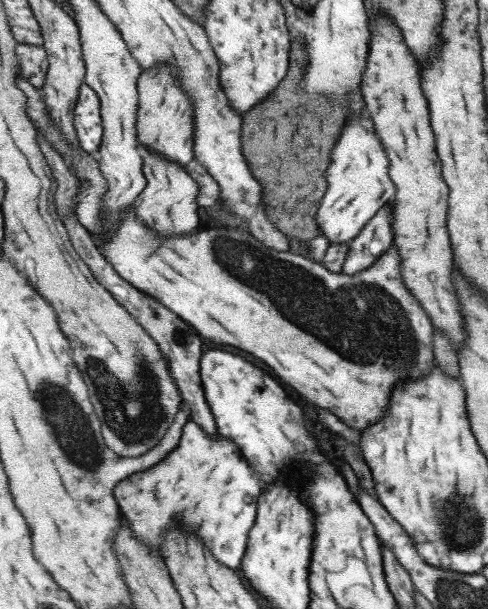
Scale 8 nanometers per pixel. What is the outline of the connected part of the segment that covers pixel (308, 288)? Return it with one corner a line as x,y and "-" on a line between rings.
19,75
19,78
17,78
17,86
18,86
18,87
19,87
19,88
20,88
20,89
21,89
21,90
22,90
22,91
23,91
23,92
24,92
24,93
25,93
25,96
26,96
26,97
27,97
27,99
28,99
28,100
27,100
27,115
29,115
29,117
30,117
30,118
31,118
31,119
32,119
32,121
33,121
33,123
34,123
34,125
35,125
35,127
36,127
36,128
37,128
37,129
41,129
41,131
43,131
43,135
45,135
45,139
47,139
47,141
49,141
49,143
51,143
51,145
53,145
53,147
55,147
55,149
57,149
57,151
59,151
59,153
61,153
61,155
63,155
63,157
64,157
64,158
65,158
65,159
71,159
71,161
67,161
67,162
68,162
68,163
69,163
69,162
72,162
72,163
73,163
73,171
75,171
75,173
77,173
77,177
78,177
78,178
79,178
79,177
81,177
81,179
85,179
85,182
83,182
83,186
81,186
81,189
79,189
79,192
78,192
78,197
77,197
77,202
78,202
78,203
79,203
79,207
77,207
77,209
75,209
75,210
76,210
76,211
77,211
77,214
78,214
78,215
77,215
77,216
78,216
78,219
79,219
79,220
80,220
80,222
81,222
81,223
82,223
82,225
83,225
83,226
85,226
85,227
86,227
86,229
87,229
87,230
88,230
88,231
89,231
89,232
90,232
90,234
92,234
92,236
93,236
93,237
94,237
94,240
95,240
95,241
96,241
96,243
97,243
97,244
98,244
98,246
99,246
99,247
100,247
100,250
101,250
101,251
102,251
102,254
103,254
103,255
104,255
104,256
105,256
105,257
106,257
106,258
107,258
107,259
108,259
108,260
109,260
109,263
111,263
111,265
113,265
113,267
114,267
114,268
115,268
115,269
116,269
116,270
117,270
117,273
119,273
119,275
120,275
120,276
121,276
121,277
123,277
123,278
125,278
125,281
128,281
128,282
129,282
129,283
131,283
131,285
134,285
134,286
135,286
135,287
136,287
136,288
137,288
137,289
140,289
140,290
141,290
141,291
142,291
142,292
143,292
143,293
146,293
146,294
148,294
148,295
149,295
149,296
153,296
153,297
154,297
154,298
155,298
155,299
156,299
156,300
158,300
158,301
159,301
159,302
161,302
161,303
162,303
162,304
163,304
163,305
166,305
166,306
167,306
167,307
168,307
168,308
169,308
169,309
170,309
170,310
171,310
171,311
173,311
173,313
176,313
176,314
177,314
177,315
178,315
178,316
179,316
179,317
180,317
180,318
181,318
181,319
183,319
183,321
186,321
186,322
187,322
187,323
189,323
189,325
192,325
192,326
193,326
193,327
194,327
194,328
195,328
195,329
196,329
196,330
197,330
197,331
198,331
198,333
199,333
199,334
200,334
200,335
203,335
203,337
207,337
207,339
213,339
213,341
217,341
217,343
227,343
227,345
235,345
235,347
241,347
241,349
243,349
243,350
245,350
245,351
246,351
246,352
249,352
249,353
251,353
251,355
253,355
253,356
255,356
255,357
257,357
257,358
259,358
259,359
260,359
260,360
261,360
261,361
263,361
263,362
264,362
264,363
265,363
265,364
266,364
266,365
267,365
267,366
269,366
269,367
270,367
270,368
271,368
271,369
272,369
272,370
273,370
273,371
274,371
274,373
276,373
276,375
277,375
277,376
278,376
278,377
279,377
279,378
280,378
280,379
281,379
281,380
282,380
282,381
283,381
283,382
285,382
285,383
287,383
287,384
289,384
289,385
290,385
290,386
291,386
291,387
293,387
293,388
294,388
294,389
295,389
295,390
296,390
296,391
297,391
297,392
298,392
298,393
299,393
299,394
300,394
300,395
301,395
301,396
302,396
302,397
305,397
305,399
307,399
307,401
309,401
309,403
312,403
312,404
314,404
314,405
316,405
316,406
317,406
317,407
319,407
319,408
325,408
325,409
327,409
327,410
329,410
329,411
330,411
330,413
332,413
332,414
334,414
334,415
335,415
335,416
337,416
337,417
339,417
339,419
341,419
341,421
343,421
343,423
345,423
345,424
346,424
346,425
347,425
347,426
349,426
349,427
351,427
351,428
354,428
354,429
357,429
357,430
358,430
358,431
359,431
359,433
363,433
363,432
364,432
364,431
366,431
366,430
367,430
367,429
368,429
368,428
369,428
369,427
372,427
372,426
373,426
373,424
377,424
377,422
379,422
379,420
381,420
381,418
383,418
383,416
385,416
385,414
387,414
387,412
389,412
389,408
391,408
391,407
389,407
389,400
391,400
391,394
393,394
393,388
395,388
395,384
397,384
397,382
401,382
401,380
415,380
415,378
421,378
421,376
425,376
425,374
429,374
429,372
431,372
431,370
433,370
433,368
435,368
435,366
437,366
437,365
438,365
438,362
437,362
437,361
436,361
436,355
435,355
435,351
434,351
434,331
435,331
435,327
433,327
433,322
431,322
431,318
429,318
429,314
427,314
427,310
425,310
425,308
424,308
424,307
423,307
423,304
421,304
421,302
419,302
419,300
417,300
417,296
415,296
415,294
413,294
413,292
411,292
411,290
409,290
409,286
407,286
407,284
405,284
405,278
403,278
403,270
401,270
401,263
403,263
403,260
401,260
401,252
399,252
399,248
397,248
397,244
395,244
395,243
393,243
393,244
392,244
392,246
391,246
391,249
390,249
390,250
389,250
389,251
388,251
388,252
385,252
385,255
383,255
383,256
381,256
381,257
380,257
380,258
379,258
379,261
377,261
377,263
375,263
375,265
373,265
373,267
369,267
369,269
365,269
365,271
361,271
361,273
358,273
358,274
357,274
357,275
345,275
345,273
343,273
343,272
341,272
341,273
337,273
337,272
332,272
332,271
329,271
329,268
327,268
327,267
325,267
325,266
323,266
323,264
321,264
321,263
319,263
319,262
315,262
315,261
313,261
313,260
311,260
311,259
309,259
309,258
306,258
306,257
305,257
305,256
303,256
303,255
301,255
301,254
299,254
299,253
298,253
298,254
295,254
295,253
290,253
290,252
287,252
287,251
285,251
285,252
280,252
280,251
277,251
277,250
274,250
274,249
273,249
273,248
271,248
271,247
269,247
269,246
268,246
268,245
267,245
267,244
263,244
263,243
261,243
261,240
259,240
259,239
257,239
257,238
255,238
255,236
253,236
253,234
251,234
251,232
247,232
247,231
248,231
248,229
245,229
245,228
244,228
244,227
241,227
241,228
235,228
235,227
232,227
232,228
230,228
230,227
227,227
227,226
224,226
224,227
221,227
221,226
219,226
219,227
217,227
217,226
208,226
208,227
207,227
207,228
205,228
205,229
202,229
202,230
201,230
201,231
200,231
200,232
191,232
191,233
189,233
189,234
183,234
183,235
181,235
181,236
177,236
177,237
171,237
171,236
167,236
167,235
165,235
165,234
159,234
159,232
157,232
157,231
154,231
154,230
153,230
153,229
150,229
150,228
149,228
149,227
146,227
146,224
145,224
145,223
144,223
144,221
143,221
143,220
141,220
141,218
140,218
140,216
139,216
139,215
137,215
137,212
135,212
135,208
133,208
133,206
132,206
132,207
131,207
131,209
129,209
129,210
127,210
127,212
125,212
125,213
123,213
123,218
121,218
121,220
119,220
119,221
118,221
118,223
117,223
117,224
116,224
116,225
112,225
112,229
106,229
106,225
104,225
104,221
103,221
103,216
101,216
101,215
103,215
103,197
105,197
105,193
107,193
107,191
109,191
109,186
107,186
107,179
105,179
105,176
104,176
104,175
103,175
103,172
101,172
101,164
99,164
99,157
98,157
98,155
94,155
94,154
92,154
92,153
91,153
91,152
87,152
87,150
85,150
85,148
83,148
83,146
71,146
71,144
69,144
69,140
67,140
67,136
65,136
65,134
63,134
63,132
61,132
61,128
59,128
59,126
57,126
57,124
55,124
55,122
53,122
53,118
51,118
51,114
49,114
49,106
47,106
47,102
45,102
45,97
44,97
44,93
43,93
43,92
42,92
42,89
39,89
39,88
37,88
37,87
35,87
35,86
33,86
33,85
32,85
32,83
30,83
30,82
29,82
29,79
27,79
27,78
25,78
25,76
23,76
23,75

